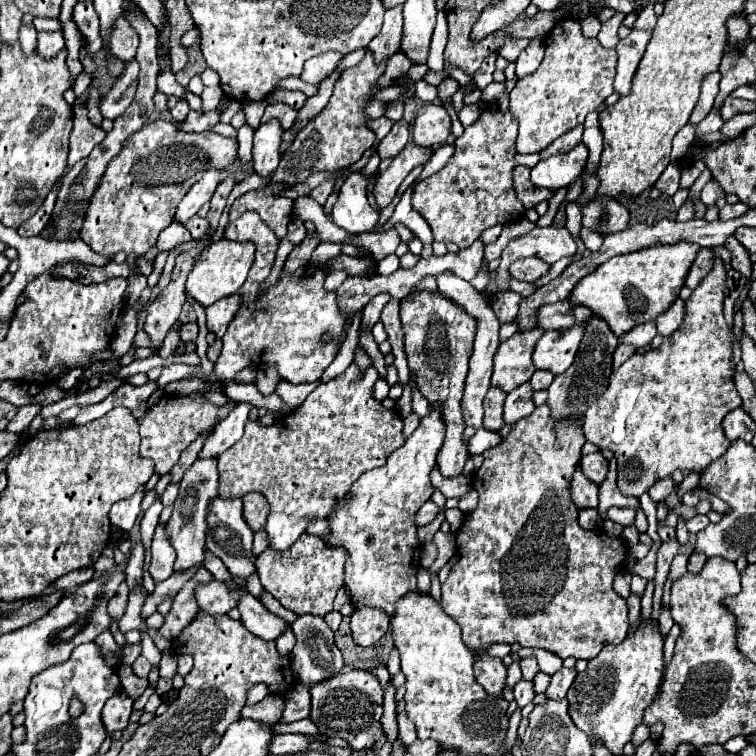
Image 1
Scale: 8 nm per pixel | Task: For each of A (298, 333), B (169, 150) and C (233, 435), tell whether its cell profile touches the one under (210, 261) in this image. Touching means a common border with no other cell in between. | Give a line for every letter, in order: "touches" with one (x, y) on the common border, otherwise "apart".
A: touches (253, 259)
B: apart
C: apart

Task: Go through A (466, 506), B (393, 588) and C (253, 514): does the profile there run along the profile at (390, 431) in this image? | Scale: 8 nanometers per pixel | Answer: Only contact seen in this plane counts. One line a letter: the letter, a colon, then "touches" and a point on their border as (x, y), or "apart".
A: apart
B: touches (361, 475)
C: touches (267, 502)

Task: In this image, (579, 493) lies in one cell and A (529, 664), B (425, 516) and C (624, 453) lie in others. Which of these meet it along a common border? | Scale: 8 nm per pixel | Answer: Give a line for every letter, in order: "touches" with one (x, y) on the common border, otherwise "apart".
A: apart
B: apart
C: apart

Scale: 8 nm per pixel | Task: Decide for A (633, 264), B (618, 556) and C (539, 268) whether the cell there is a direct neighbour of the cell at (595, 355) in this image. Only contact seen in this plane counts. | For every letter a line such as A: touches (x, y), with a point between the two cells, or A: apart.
A: touches (606, 323)
B: touches (556, 420)
C: apart

